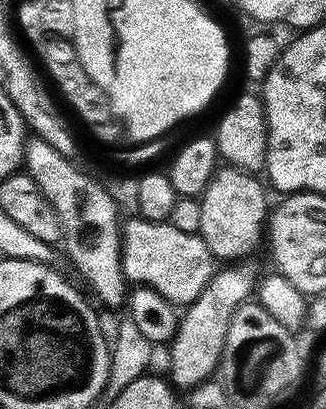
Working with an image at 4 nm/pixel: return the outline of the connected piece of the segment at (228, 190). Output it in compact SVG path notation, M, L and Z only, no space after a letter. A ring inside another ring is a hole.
M221 166L199 197L203 210L203 215L199 217L199 235L205 239L211 254L218 261L237 262L242 258L249 258L256 250L257 243L260 240L262 243L263 225L267 220L266 185L261 185L257 180L260 179L252 172L232 166Z

